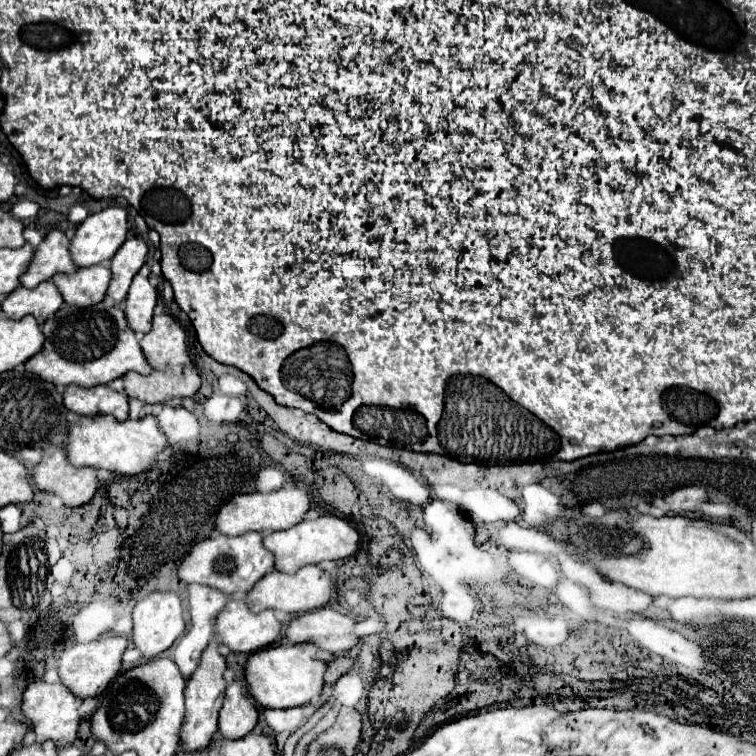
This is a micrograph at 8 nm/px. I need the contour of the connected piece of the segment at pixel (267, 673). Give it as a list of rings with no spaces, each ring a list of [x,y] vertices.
[[[302,643],[302,645],[276,645],[256,651],[246,667],[244,677],[248,685],[248,693],[268,709],[288,709],[288,707],[300,707],[312,701],[322,691],[324,671],[326,663],[314,659],[316,653],[314,643]]]

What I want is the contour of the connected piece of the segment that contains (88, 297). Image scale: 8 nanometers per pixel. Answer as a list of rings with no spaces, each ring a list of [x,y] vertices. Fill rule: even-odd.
[[[106,265],[82,267],[70,275],[58,273],[52,281],[68,305],[90,307],[104,299],[110,283],[110,269]]]

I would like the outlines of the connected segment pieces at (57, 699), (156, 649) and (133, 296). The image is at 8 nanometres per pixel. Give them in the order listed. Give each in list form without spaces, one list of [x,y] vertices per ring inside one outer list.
[[[34,681],[26,687],[20,709],[22,709],[22,715],[26,717],[26,721],[30,723],[30,729],[36,733],[36,743],[54,741],[56,747],[62,749],[76,739],[78,725],[80,725],[80,717],[78,717],[80,703],[82,701],[76,699],[76,695],[72,695],[72,691],[68,691],[62,683]]]
[[[152,593],[152,595],[144,597],[142,601],[136,603],[132,619],[134,619],[132,641],[146,659],[152,659],[152,657],[160,655],[162,651],[166,651],[184,633],[184,627],[186,627],[182,603],[176,593]]]
[[[136,275],[130,293],[126,297],[126,321],[138,335],[148,333],[152,327],[152,309],[156,307],[156,289],[148,283],[146,277]]]

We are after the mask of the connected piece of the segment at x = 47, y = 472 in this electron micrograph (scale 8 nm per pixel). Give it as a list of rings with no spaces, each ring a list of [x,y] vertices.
[[[44,447],[42,461],[34,467],[32,479],[38,491],[58,495],[66,507],[80,507],[88,503],[96,489],[96,469],[72,467],[64,455],[64,447]]]

